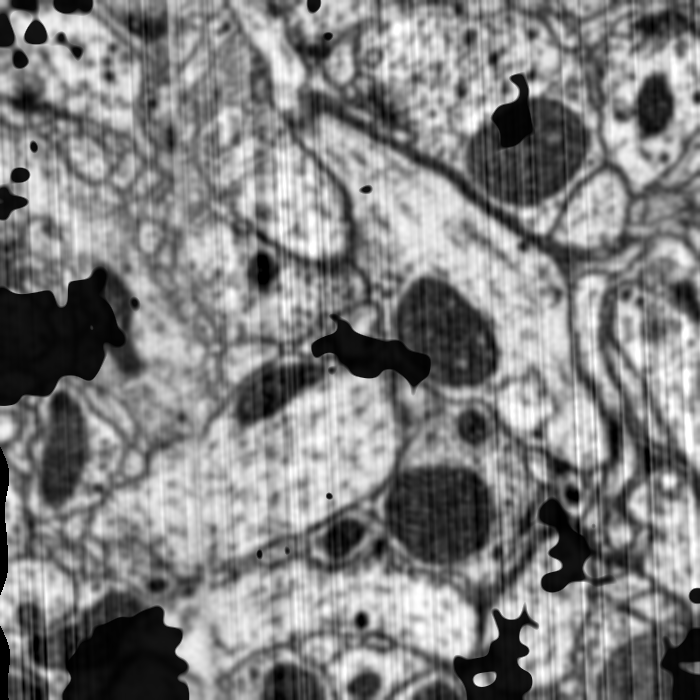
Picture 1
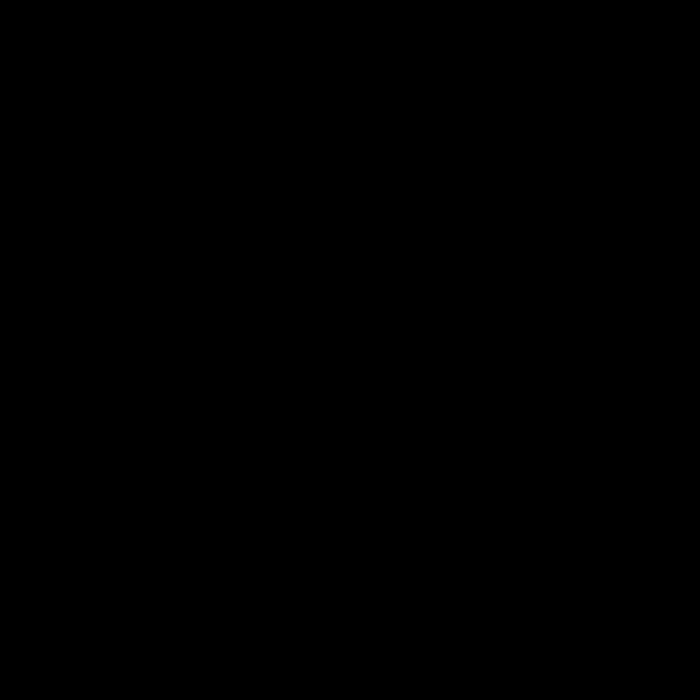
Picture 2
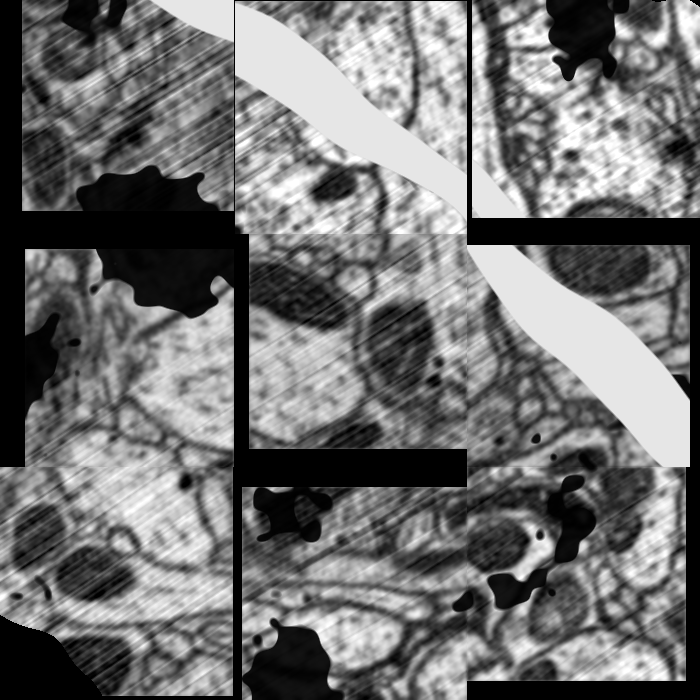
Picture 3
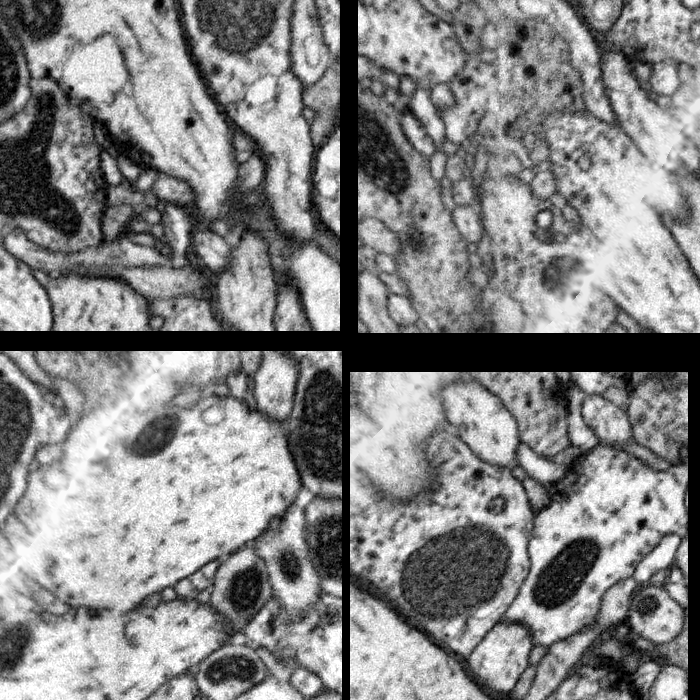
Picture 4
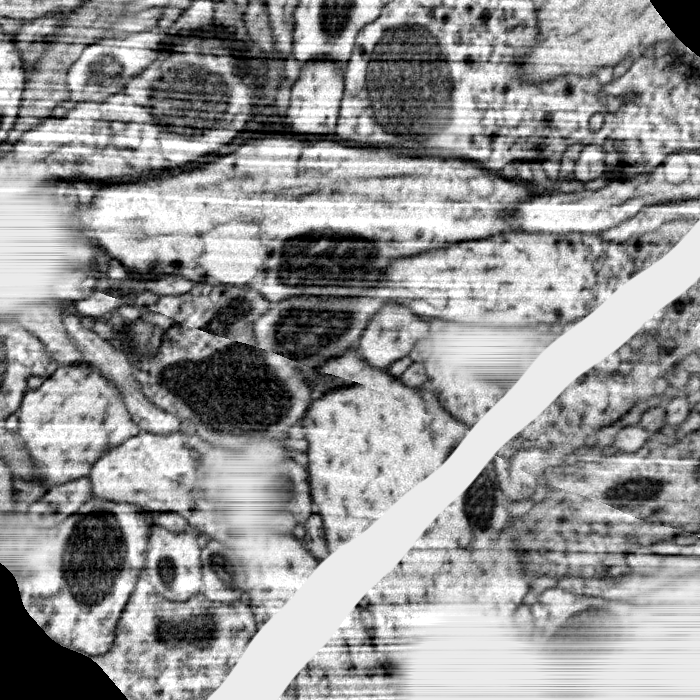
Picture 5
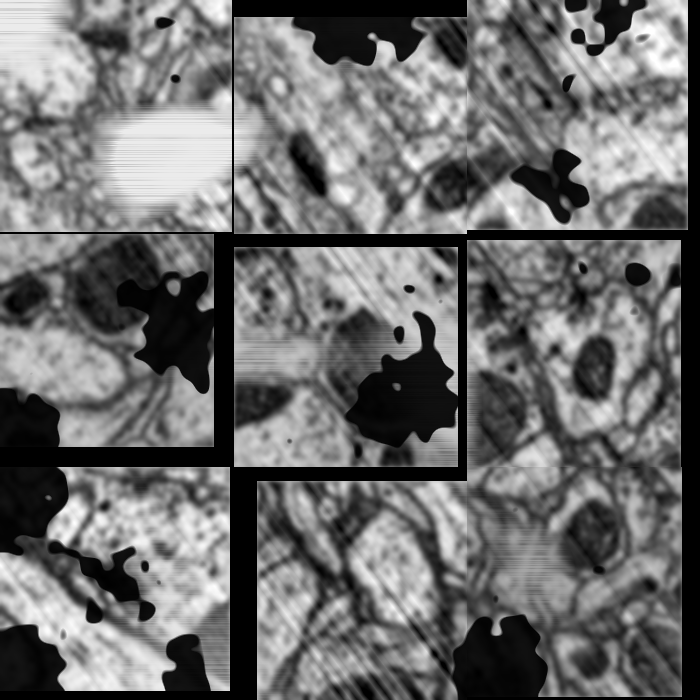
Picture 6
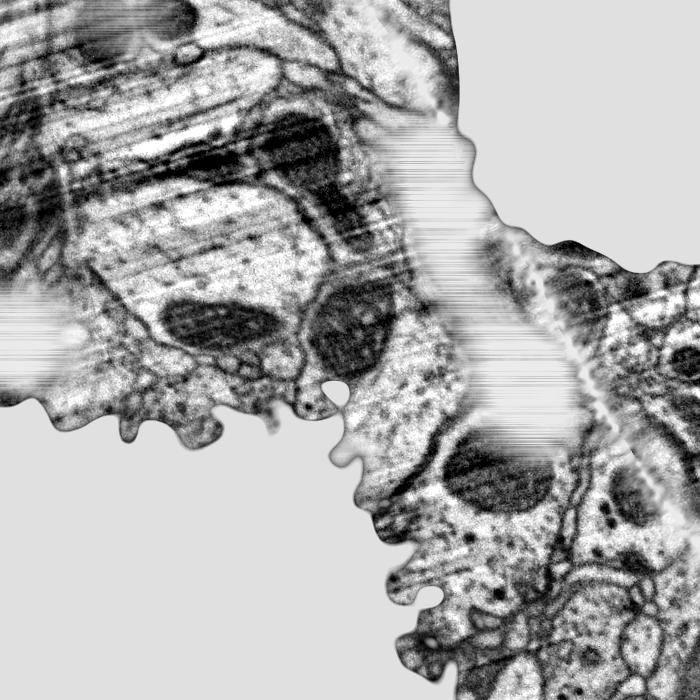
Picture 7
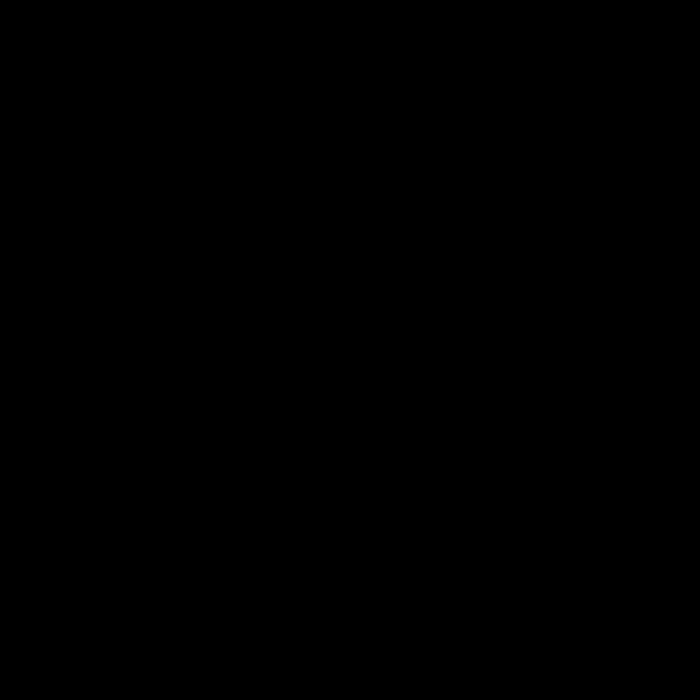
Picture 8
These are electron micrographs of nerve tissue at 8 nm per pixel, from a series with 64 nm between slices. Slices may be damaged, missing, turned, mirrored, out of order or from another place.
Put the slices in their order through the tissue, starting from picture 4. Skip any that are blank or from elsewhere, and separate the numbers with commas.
4, 5, 1, 6, 7, 3

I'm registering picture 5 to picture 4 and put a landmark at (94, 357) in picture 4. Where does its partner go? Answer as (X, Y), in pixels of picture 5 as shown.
(577, 531)

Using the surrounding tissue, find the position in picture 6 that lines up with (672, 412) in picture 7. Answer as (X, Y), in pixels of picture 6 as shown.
(660, 418)

